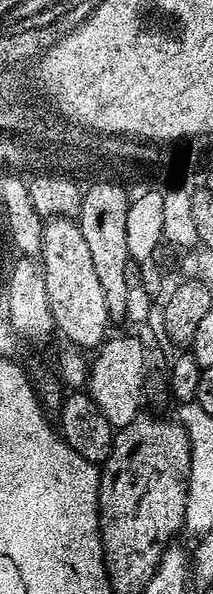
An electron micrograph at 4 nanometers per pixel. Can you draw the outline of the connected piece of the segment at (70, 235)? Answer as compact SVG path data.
M57 217L42 226L41 272L45 279L45 291L49 291L49 307L53 311L56 330L68 337L72 346L83 351L91 351L103 344L108 336L109 318L105 311L105 295L101 292L101 283L97 280L97 270L93 268L93 258L89 256L89 246L85 243L85 235L81 235L78 224L74 220Z

